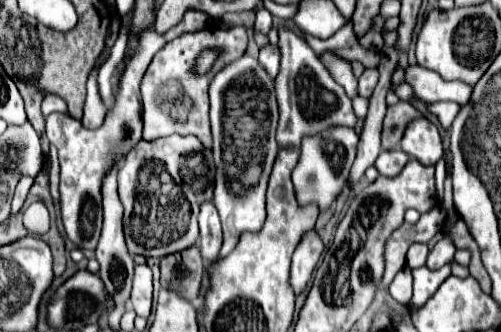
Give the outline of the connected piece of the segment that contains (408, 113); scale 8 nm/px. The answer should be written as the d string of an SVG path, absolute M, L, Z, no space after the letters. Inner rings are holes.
M399 102L395 106L389 106L385 122L383 122L383 148L385 150L399 148L401 134L405 134L405 126L409 126L413 118L425 118L425 114L409 102Z

